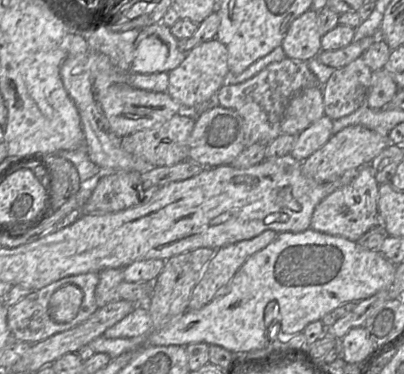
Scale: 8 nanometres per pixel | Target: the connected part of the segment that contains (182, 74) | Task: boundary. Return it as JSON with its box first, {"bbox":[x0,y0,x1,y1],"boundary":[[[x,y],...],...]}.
{"bbox":[167,38,228,109],"boundary":[[[216,38],[201,43],[186,52],[186,57],[175,69],[168,72],[169,84],[167,93],[177,101],[183,109],[206,105],[214,101],[215,95],[228,81],[228,50]]]}

